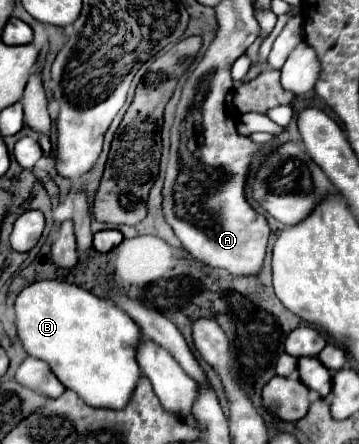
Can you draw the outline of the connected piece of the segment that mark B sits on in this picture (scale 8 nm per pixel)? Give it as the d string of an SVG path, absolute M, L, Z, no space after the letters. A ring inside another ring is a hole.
M40 280L26 286L16 298L16 328L26 352L34 358L48 362L50 370L62 380L62 384L74 390L82 400L94 408L124 408L134 394L138 380L144 376L138 360L136 348L144 340L142 332L126 312L122 312L114 302L98 298L96 294L62 280Z

